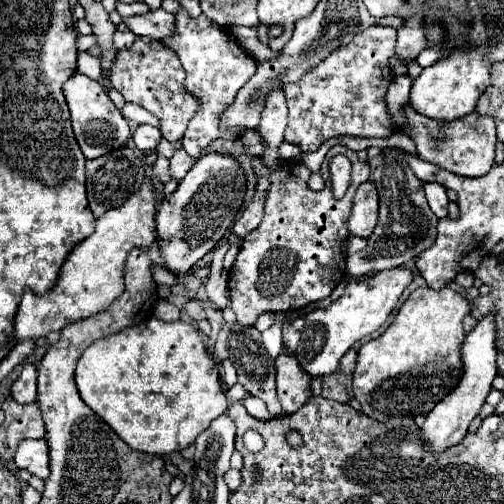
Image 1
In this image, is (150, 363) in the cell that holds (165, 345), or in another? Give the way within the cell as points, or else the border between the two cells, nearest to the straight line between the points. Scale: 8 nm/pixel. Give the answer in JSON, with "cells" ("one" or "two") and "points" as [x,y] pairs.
{"cells":"one","points":[[161,357]]}

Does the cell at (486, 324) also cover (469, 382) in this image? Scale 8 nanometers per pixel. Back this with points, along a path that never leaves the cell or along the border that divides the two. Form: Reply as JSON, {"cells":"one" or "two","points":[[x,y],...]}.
{"cells":"one","points":[[478,354]]}

